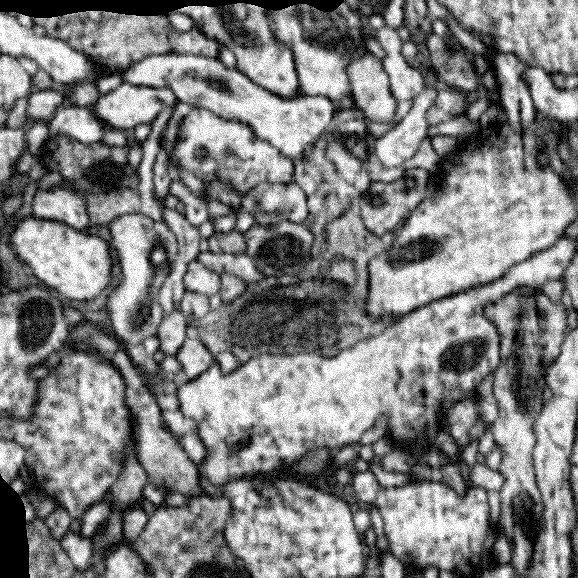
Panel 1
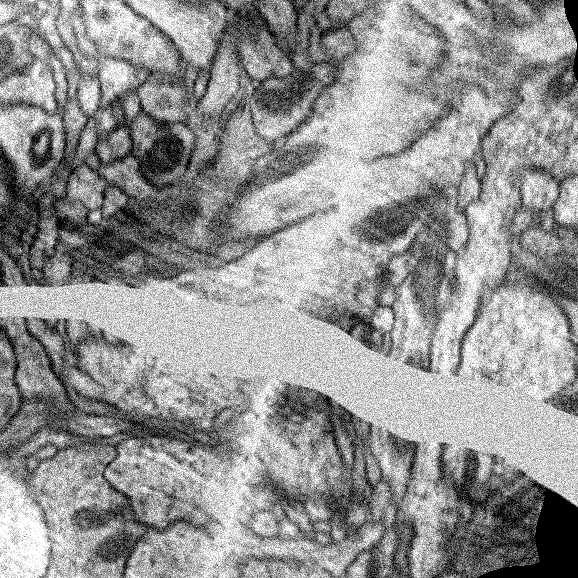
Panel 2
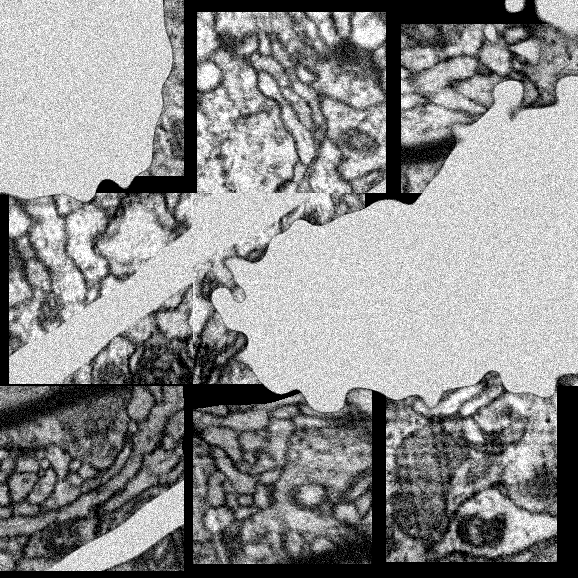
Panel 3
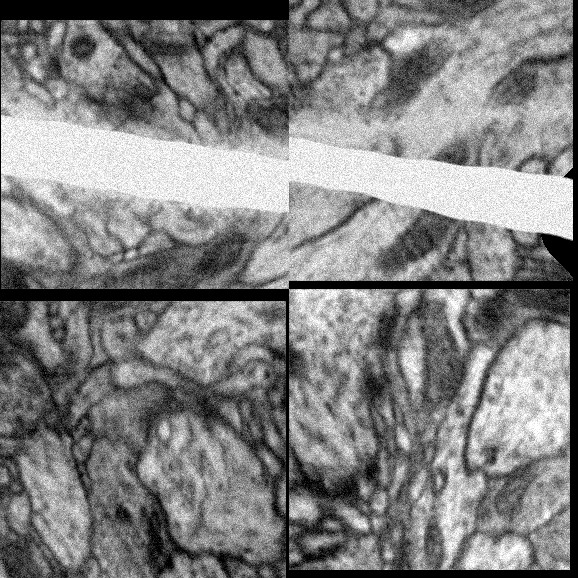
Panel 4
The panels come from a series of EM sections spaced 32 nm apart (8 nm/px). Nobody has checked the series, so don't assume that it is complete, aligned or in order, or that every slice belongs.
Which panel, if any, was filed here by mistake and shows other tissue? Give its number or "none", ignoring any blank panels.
3

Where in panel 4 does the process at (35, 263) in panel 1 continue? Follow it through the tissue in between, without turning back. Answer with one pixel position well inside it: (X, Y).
(15, 231)

